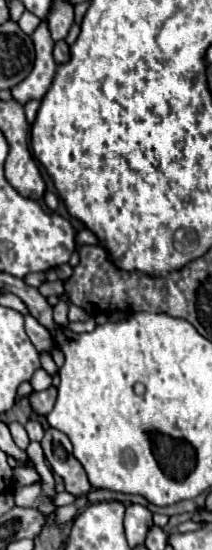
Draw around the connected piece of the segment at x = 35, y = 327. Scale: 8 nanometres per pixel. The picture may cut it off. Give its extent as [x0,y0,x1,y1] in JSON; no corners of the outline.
[24,314,54,354]

